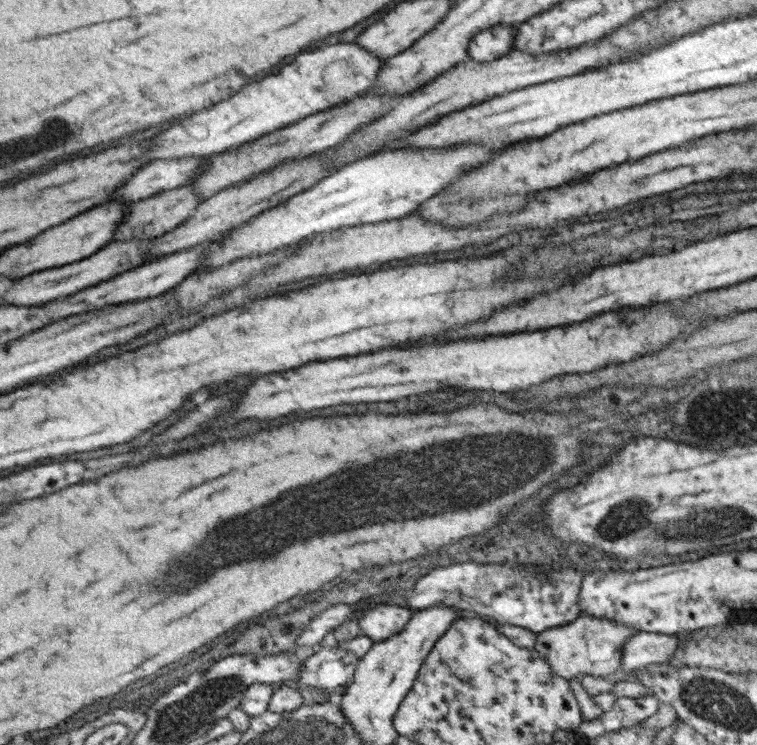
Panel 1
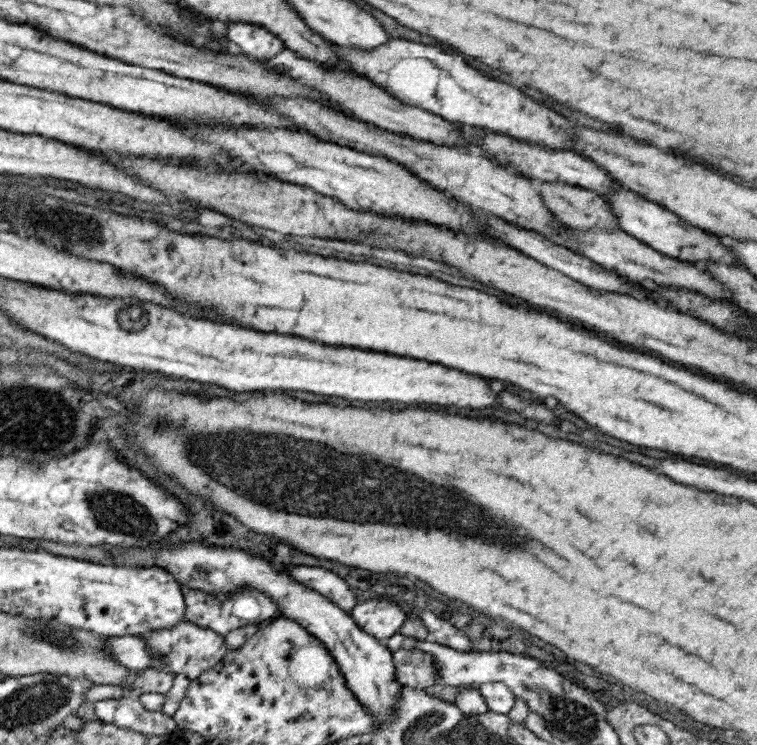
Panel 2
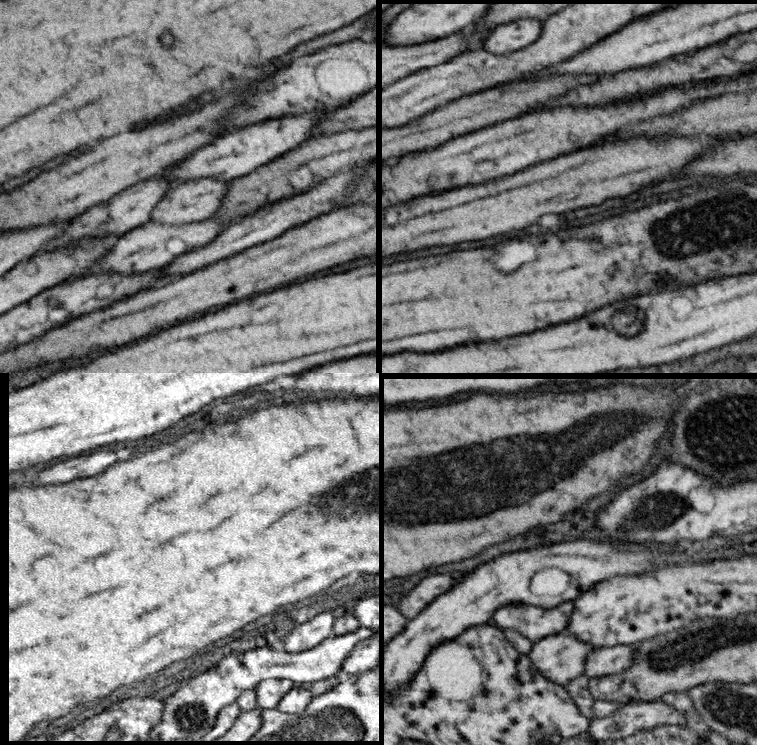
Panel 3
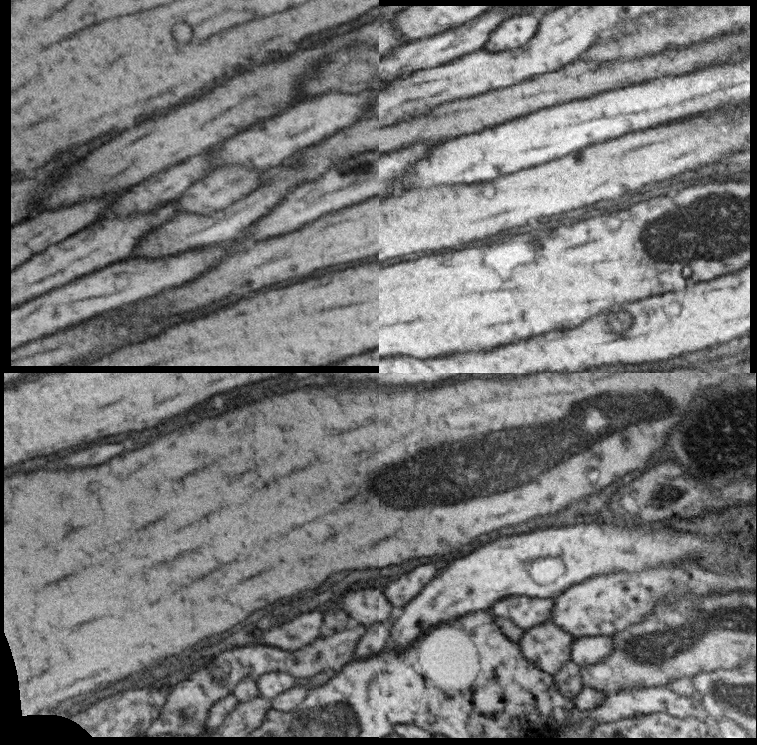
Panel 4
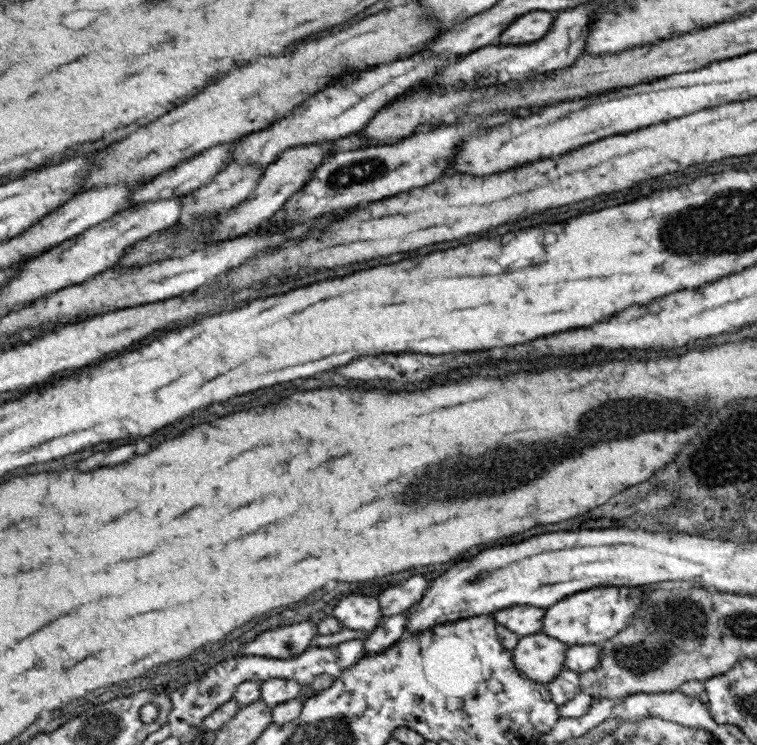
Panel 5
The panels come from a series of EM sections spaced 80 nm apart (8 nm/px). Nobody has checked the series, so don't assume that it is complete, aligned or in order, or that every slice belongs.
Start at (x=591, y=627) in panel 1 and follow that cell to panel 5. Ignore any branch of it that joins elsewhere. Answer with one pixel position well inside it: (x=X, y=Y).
(x=539, y=657)

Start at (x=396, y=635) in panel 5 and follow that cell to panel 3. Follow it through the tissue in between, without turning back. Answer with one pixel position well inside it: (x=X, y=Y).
(x=366, y=655)

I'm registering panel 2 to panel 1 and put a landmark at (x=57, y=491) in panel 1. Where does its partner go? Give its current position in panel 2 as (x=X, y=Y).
(x=699, y=491)

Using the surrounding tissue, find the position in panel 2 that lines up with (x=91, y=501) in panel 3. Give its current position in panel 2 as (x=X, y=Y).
(x=673, y=505)

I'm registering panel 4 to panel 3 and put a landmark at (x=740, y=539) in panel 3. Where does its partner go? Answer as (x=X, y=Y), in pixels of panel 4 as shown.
(x=734, y=526)

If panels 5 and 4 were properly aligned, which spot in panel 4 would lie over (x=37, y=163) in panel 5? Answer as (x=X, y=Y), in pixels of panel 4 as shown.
(x=47, y=156)

